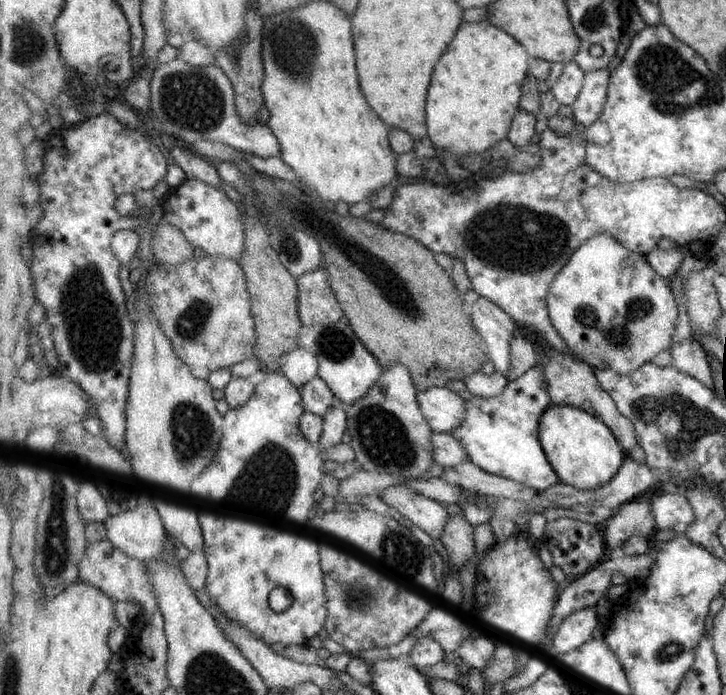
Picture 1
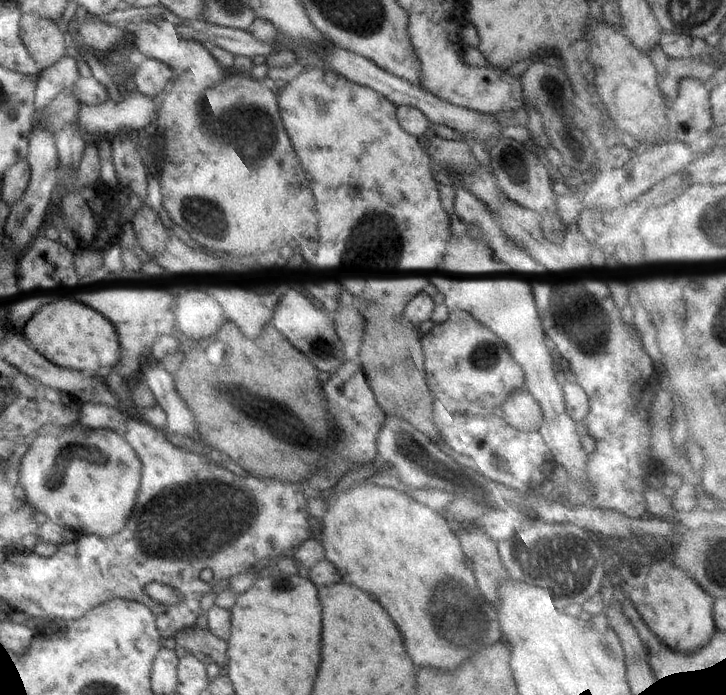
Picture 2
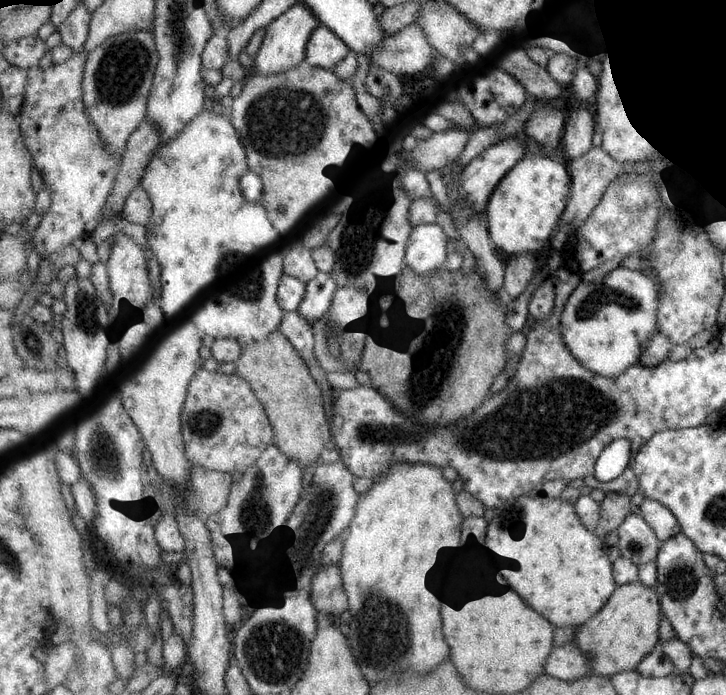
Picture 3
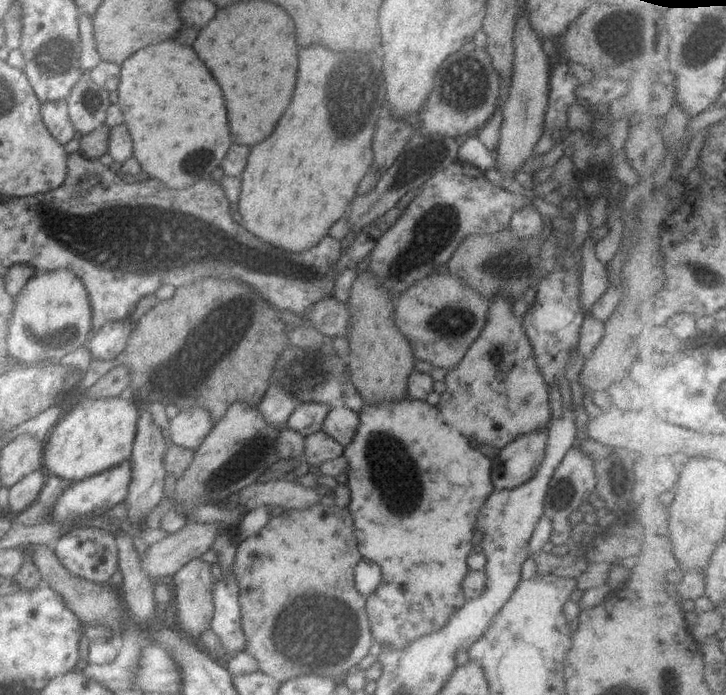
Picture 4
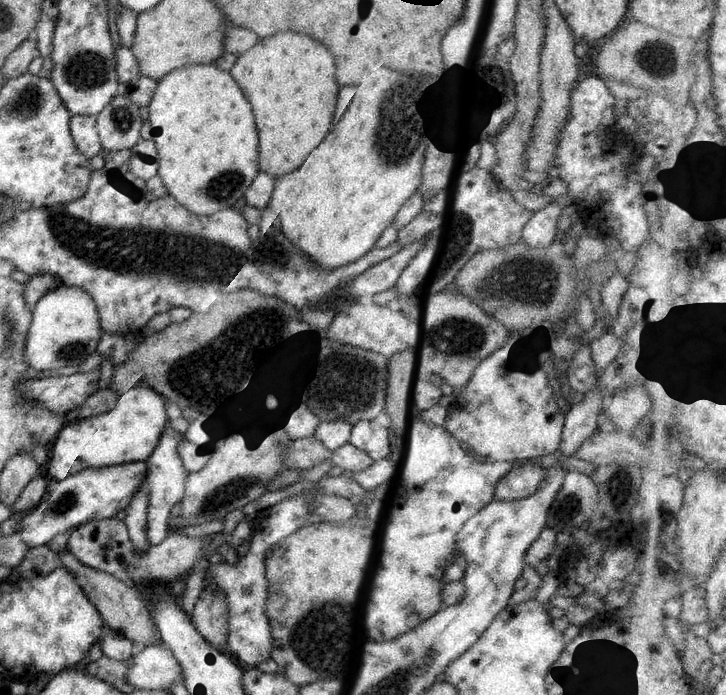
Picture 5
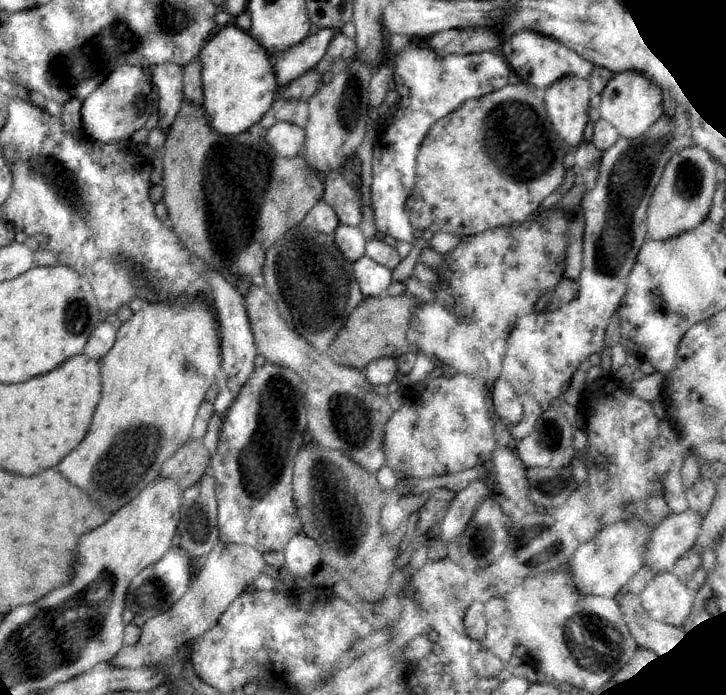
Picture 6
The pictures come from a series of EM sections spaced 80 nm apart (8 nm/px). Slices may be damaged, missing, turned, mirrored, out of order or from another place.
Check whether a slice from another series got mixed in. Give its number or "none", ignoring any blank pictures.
none

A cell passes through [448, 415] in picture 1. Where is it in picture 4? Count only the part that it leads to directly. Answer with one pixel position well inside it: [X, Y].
[189, 428]

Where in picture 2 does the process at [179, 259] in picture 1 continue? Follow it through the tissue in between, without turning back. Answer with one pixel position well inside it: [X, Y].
[520, 409]

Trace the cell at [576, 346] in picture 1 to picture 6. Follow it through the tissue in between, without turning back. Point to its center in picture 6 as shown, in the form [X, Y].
[120, 103]

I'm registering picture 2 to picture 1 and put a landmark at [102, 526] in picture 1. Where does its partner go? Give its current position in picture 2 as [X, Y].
[513, 122]

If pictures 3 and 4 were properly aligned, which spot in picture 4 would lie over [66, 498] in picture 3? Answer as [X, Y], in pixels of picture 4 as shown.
[615, 287]

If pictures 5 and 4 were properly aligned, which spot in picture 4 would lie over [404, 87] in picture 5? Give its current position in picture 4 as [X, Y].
[346, 76]

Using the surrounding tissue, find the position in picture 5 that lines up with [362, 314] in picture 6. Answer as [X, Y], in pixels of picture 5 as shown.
[393, 412]

